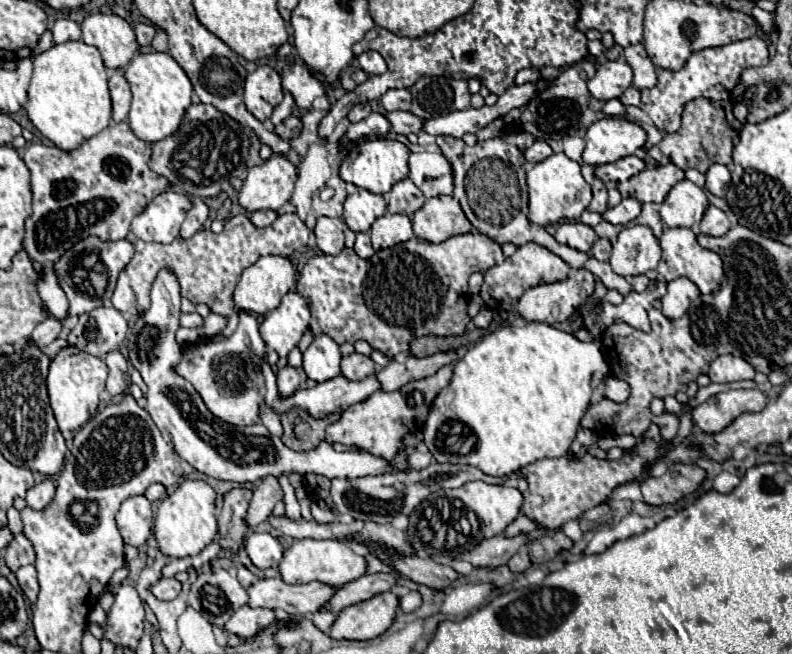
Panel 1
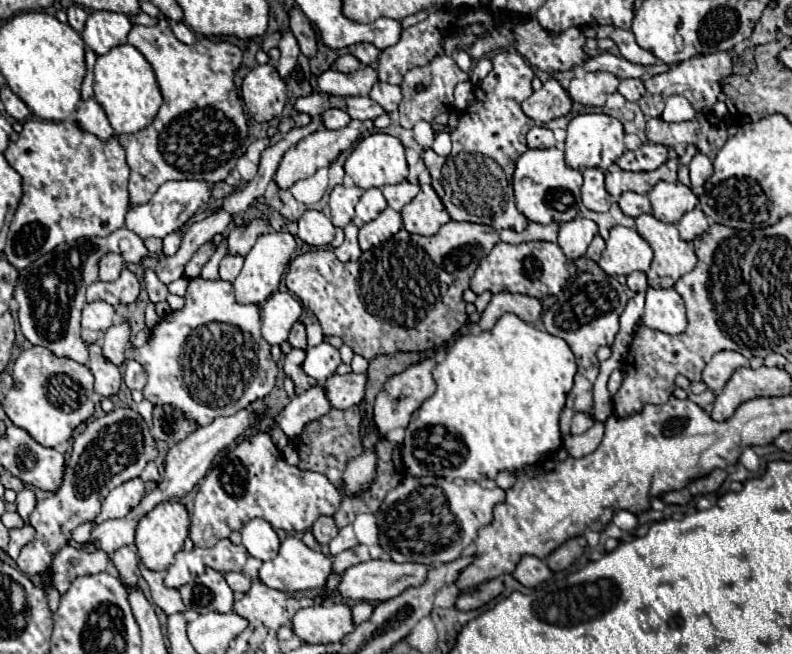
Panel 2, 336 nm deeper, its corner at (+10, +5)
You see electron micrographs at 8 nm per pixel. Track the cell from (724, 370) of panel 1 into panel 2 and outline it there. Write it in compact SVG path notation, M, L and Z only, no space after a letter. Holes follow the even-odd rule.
M719 351L703 369L703 381L713 391L723 391L735 369L747 367L749 359L737 351Z

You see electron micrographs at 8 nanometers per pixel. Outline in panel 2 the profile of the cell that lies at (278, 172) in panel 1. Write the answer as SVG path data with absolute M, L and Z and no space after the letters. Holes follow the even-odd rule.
M351 121L347 127L343 129L337 129L337 131L329 131L329 129L317 129L315 133L311 133L309 137L301 139L297 145L293 145L291 149L287 149L287 153L283 155L281 163L279 163L279 169L277 169L277 175L275 175L275 183L277 187L281 189L289 189L295 181L299 179L305 179L305 177L311 177L317 169L321 167L329 167L337 157L339 153L343 153L345 149L349 149L355 139L359 139L363 135L363 121Z

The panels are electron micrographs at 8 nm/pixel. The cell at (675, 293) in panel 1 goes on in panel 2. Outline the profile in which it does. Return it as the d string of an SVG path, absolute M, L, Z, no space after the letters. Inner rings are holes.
M647 289L641 323L649 329L679 335L687 327L683 299L673 289Z

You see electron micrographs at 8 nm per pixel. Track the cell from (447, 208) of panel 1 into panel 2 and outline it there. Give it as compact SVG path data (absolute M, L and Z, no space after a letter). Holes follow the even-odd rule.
M431 185L421 187L417 197L403 207L401 217L403 227L409 233L419 235L435 235L445 223L451 221L449 213L445 211L445 205L441 203Z

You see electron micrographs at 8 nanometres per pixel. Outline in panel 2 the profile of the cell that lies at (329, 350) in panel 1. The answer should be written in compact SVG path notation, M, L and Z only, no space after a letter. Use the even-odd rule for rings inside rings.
M321 343L317 347L307 349L307 357L303 363L303 369L309 377L313 377L317 383L323 383L325 379L329 379L335 369L341 365L341 357L339 357L339 349L331 347L329 343Z

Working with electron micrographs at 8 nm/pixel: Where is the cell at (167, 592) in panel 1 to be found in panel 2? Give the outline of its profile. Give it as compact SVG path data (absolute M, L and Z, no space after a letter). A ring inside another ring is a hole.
M221 539L217 545L207 548L196 548L192 551L186 552L184 549L180 550L184 554L183 557L179 555L175 562L167 569L167 577L165 577L165 585L167 587L179 587L192 583L197 576L205 572L207 567L215 569L215 571L221 571L221 573L227 573L227 571L243 571L245 567L245 561L247 561L247 551L243 545L233 545L229 539Z

